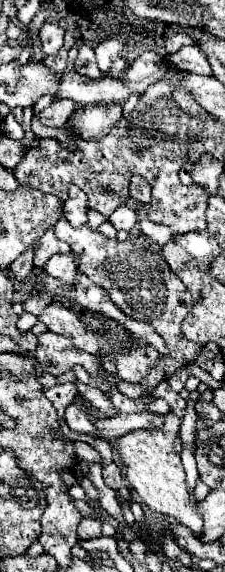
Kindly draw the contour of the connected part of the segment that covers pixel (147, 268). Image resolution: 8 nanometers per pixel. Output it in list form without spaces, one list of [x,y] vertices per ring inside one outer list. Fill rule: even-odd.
[[[61,215],[59,221],[53,225],[53,231],[57,239],[71,245],[77,257],[77,269],[83,271],[95,285],[103,287],[109,295],[109,299],[127,315],[139,321],[149,323],[163,339],[169,349],[167,355],[163,355],[163,361],[167,365],[153,365],[149,373],[141,379],[141,387],[145,393],[151,393],[159,381],[169,379],[179,367],[185,367],[197,359],[201,353],[201,345],[193,343],[183,337],[181,333],[181,321],[193,307],[191,293],[185,289],[181,279],[169,269],[167,261],[161,257],[161,253],[147,251],[143,247],[135,247],[133,243],[121,243],[117,239],[107,239],[103,233],[93,233],[89,225],[80,228],[71,227],[69,221]]]

